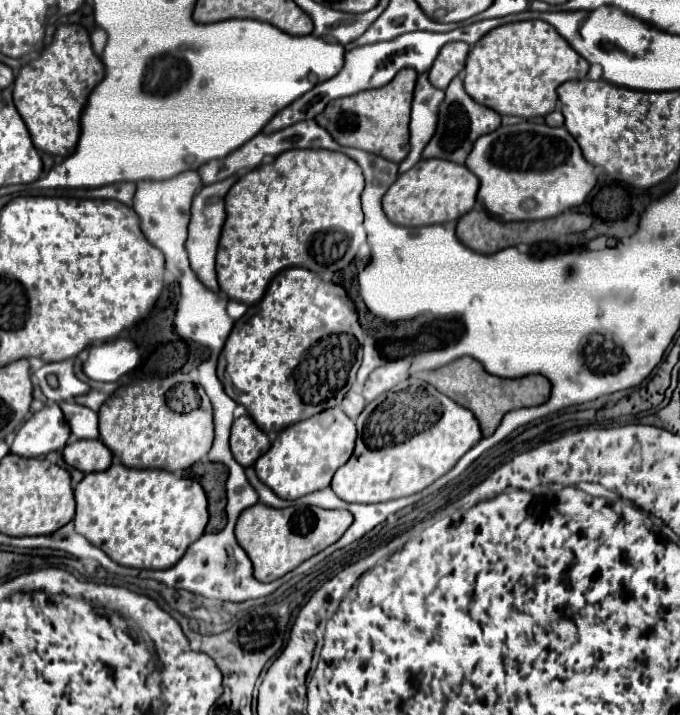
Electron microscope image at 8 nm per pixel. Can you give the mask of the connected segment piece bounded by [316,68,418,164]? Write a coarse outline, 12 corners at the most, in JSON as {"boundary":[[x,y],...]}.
{"boundary":[[416,70],[332,100],[316,122],[340,144],[402,162]]}

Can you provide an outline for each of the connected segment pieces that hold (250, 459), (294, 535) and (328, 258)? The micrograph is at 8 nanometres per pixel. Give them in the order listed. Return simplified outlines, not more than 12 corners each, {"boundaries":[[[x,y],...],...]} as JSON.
{"boundaries":[[[250,416],[232,424],[230,450],[238,464],[252,466],[270,450],[268,436]],[[258,502],[236,540],[272,582],[338,542],[348,510]],[[288,150],[226,196],[220,290],[260,302],[290,266],[366,242],[362,170]]]}

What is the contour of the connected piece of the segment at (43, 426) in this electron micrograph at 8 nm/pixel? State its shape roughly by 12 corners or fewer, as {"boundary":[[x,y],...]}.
{"boundary":[[58,404],[22,424],[12,454],[38,458],[62,450],[70,426]]}

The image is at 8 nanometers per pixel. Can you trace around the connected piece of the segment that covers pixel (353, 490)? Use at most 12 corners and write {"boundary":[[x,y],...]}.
{"boundary":[[426,382],[366,404],[332,490],[412,496],[482,438]]}

